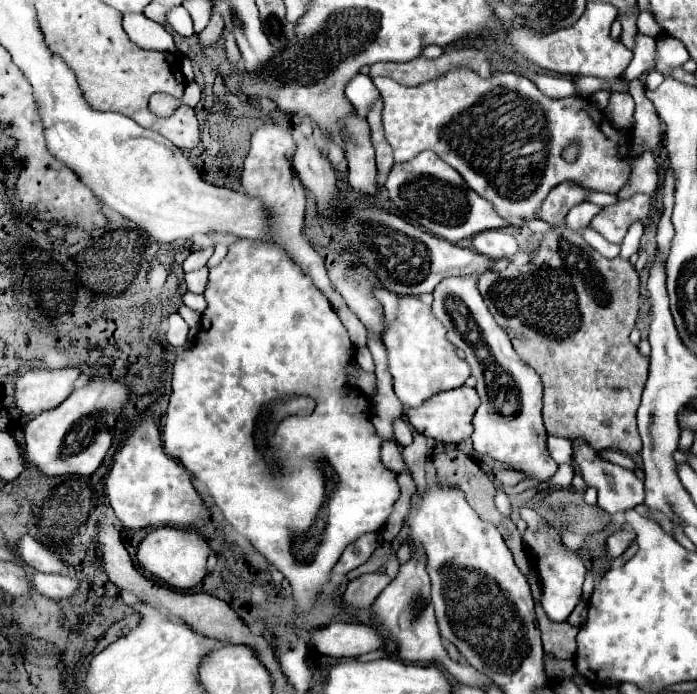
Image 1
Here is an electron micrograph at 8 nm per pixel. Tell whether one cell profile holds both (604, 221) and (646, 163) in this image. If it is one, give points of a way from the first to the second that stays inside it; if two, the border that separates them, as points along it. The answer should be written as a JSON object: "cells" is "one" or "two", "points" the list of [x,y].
{"cells":"two","points":[[618,197],[627,199],[628,197],[633,196],[633,194],[636,193],[651,195]]}

